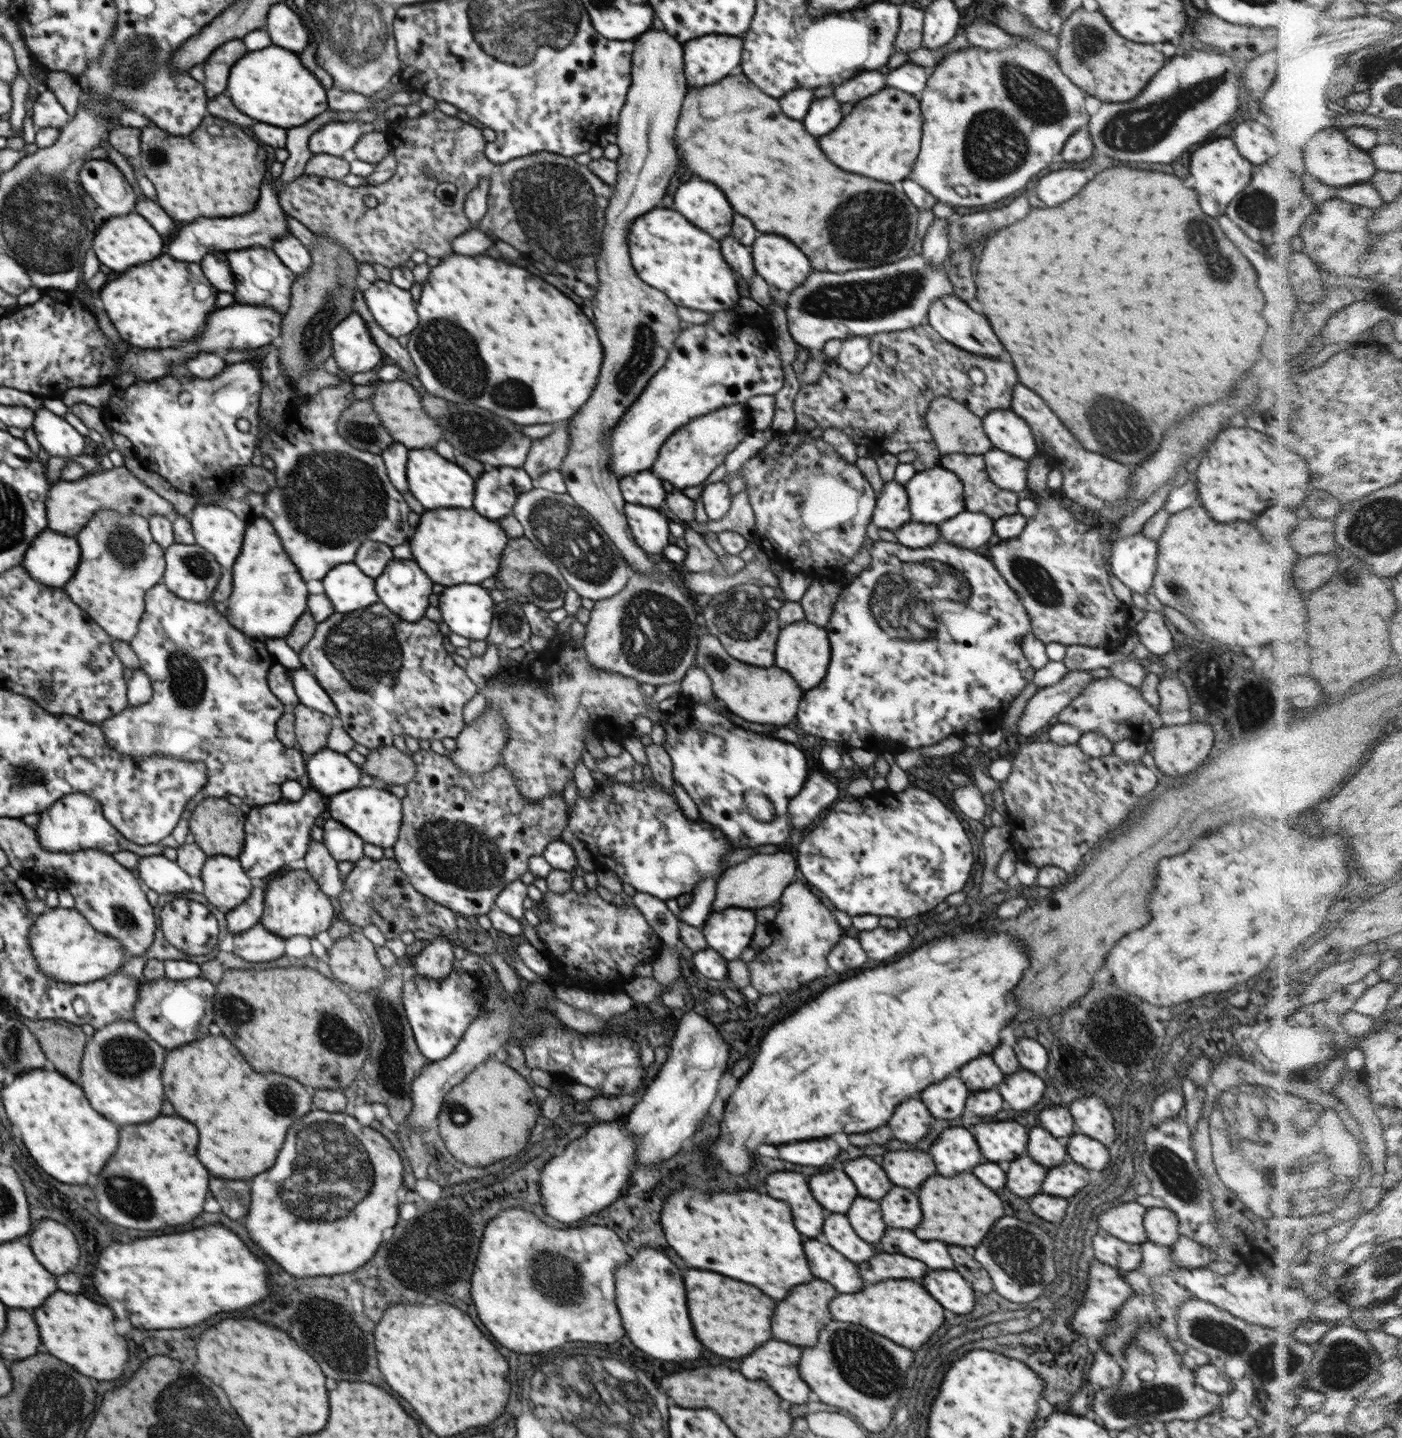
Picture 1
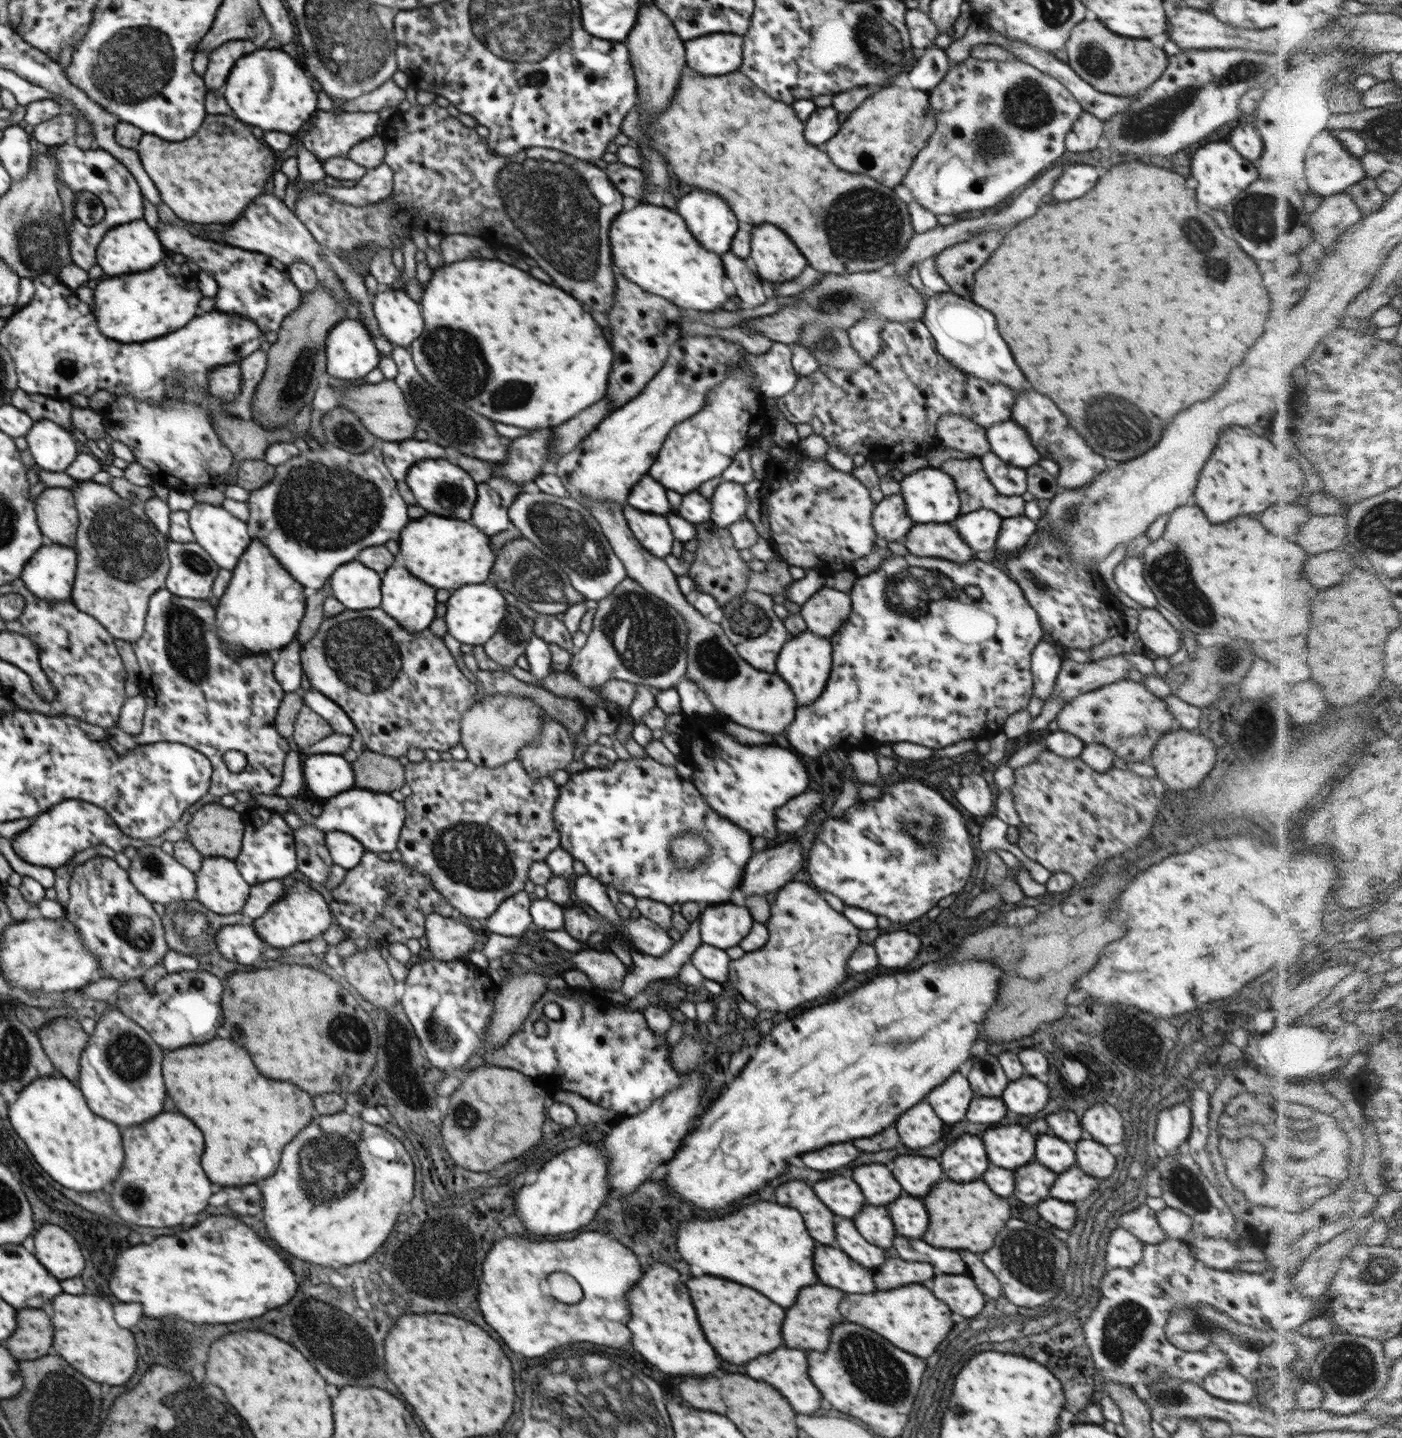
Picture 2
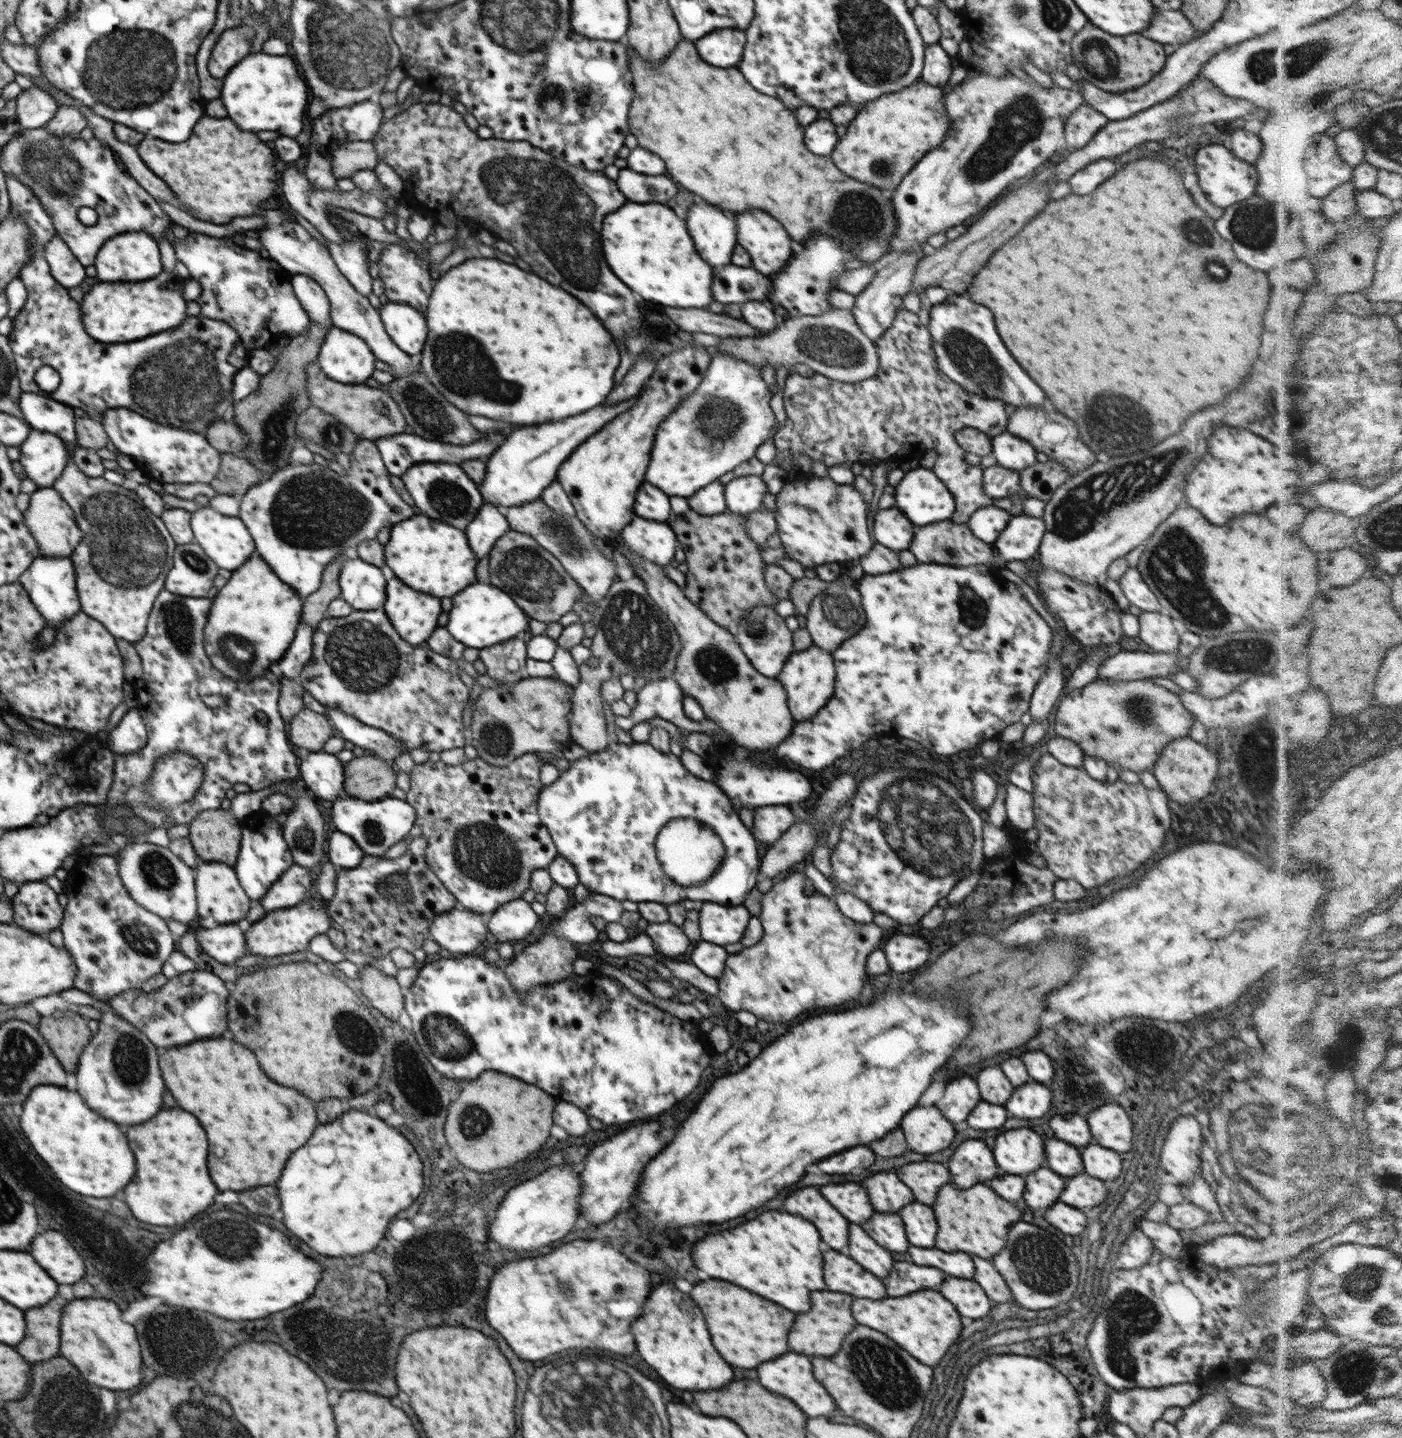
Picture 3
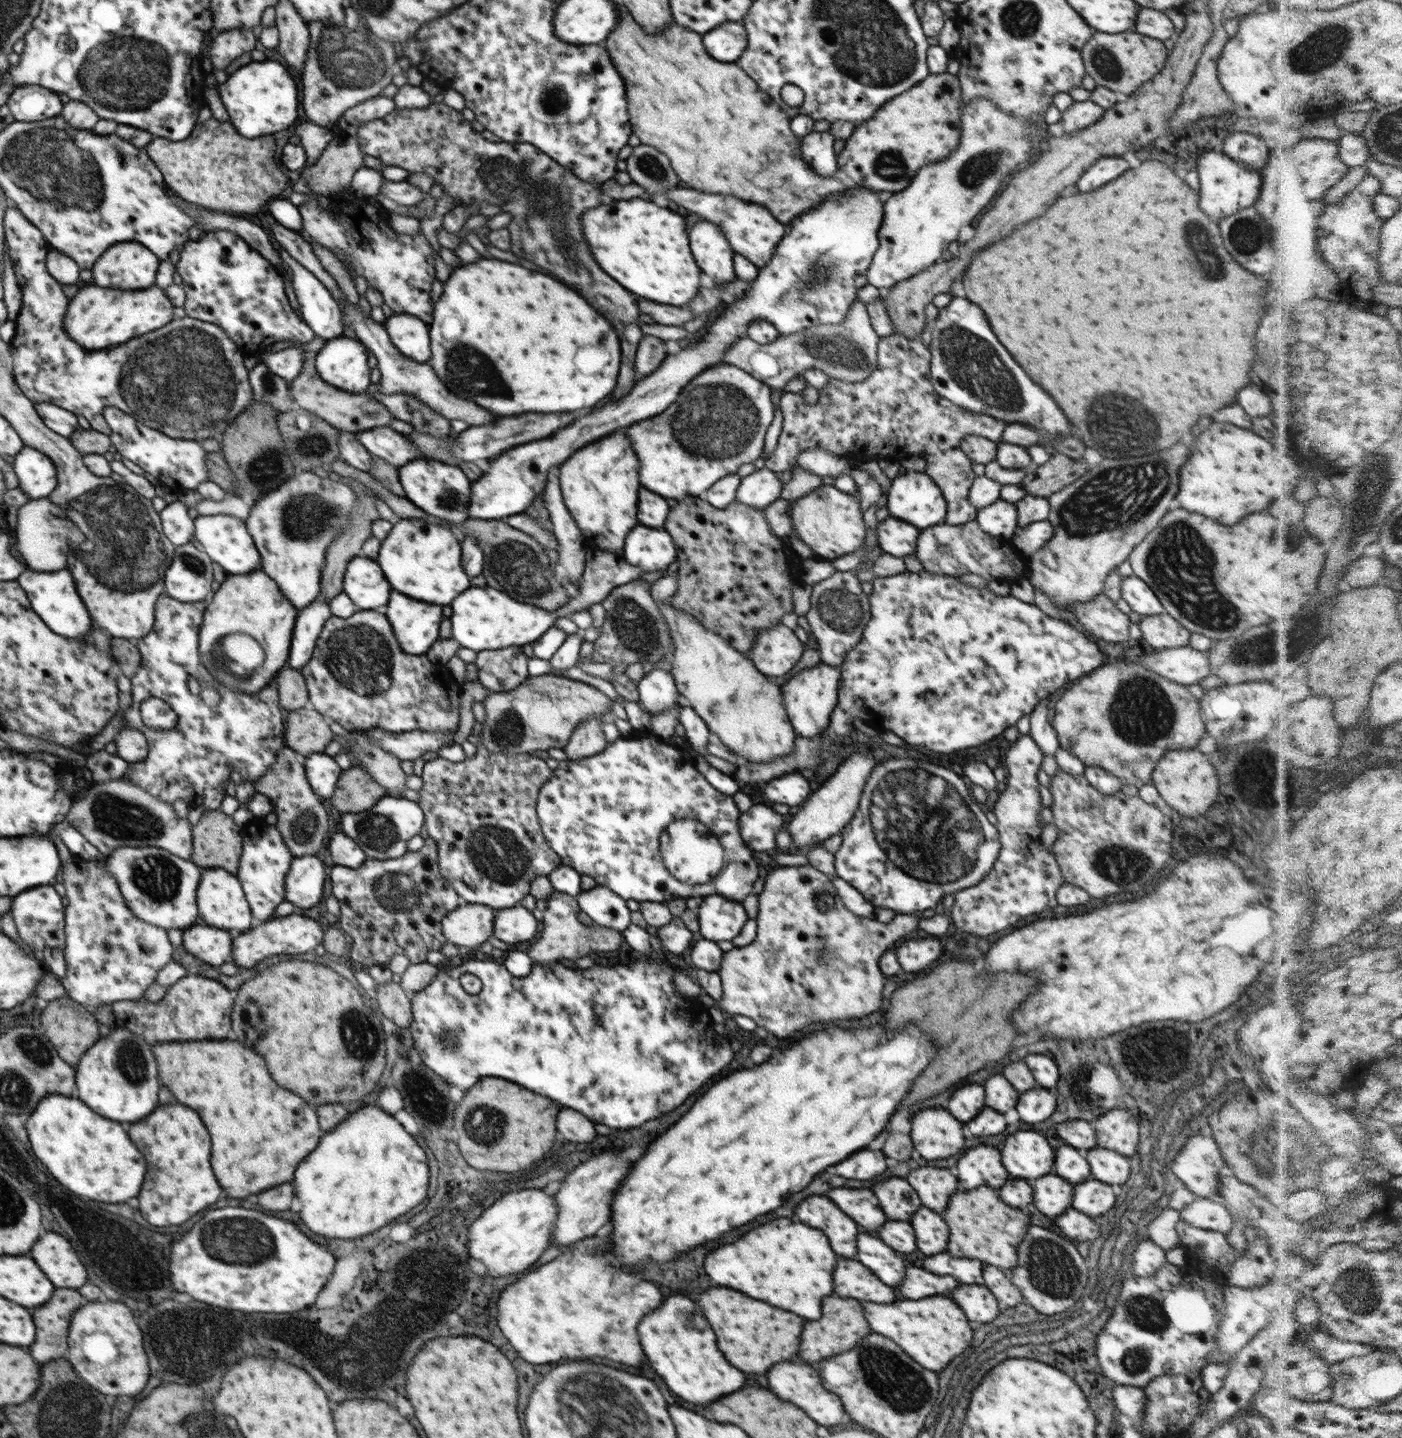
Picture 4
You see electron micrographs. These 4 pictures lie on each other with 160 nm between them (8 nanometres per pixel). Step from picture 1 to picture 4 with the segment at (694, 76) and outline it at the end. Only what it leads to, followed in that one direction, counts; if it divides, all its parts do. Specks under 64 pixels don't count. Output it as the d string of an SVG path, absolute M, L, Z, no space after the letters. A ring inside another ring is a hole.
M726 21L704 34L708 54L720 62L736 62L748 46L746 30L741 22Z

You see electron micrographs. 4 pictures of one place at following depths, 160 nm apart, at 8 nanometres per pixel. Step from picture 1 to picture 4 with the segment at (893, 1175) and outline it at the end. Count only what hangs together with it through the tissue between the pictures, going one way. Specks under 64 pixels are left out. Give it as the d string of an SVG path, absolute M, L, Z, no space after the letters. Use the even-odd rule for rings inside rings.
M918 1168L906 1180L918 1192L922 1206L936 1212L944 1212L950 1196L958 1190L956 1176L944 1168Z

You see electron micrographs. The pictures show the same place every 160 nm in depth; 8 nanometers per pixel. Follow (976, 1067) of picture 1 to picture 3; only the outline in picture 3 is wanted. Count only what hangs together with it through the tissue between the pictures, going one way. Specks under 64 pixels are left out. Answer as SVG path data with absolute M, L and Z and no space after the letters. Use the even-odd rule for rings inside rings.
M986 1065L976 1076L976 1082L981 1100L990 1104L1004 1104L1012 1096L1015 1088L1010 1079L1002 1074L999 1066Z

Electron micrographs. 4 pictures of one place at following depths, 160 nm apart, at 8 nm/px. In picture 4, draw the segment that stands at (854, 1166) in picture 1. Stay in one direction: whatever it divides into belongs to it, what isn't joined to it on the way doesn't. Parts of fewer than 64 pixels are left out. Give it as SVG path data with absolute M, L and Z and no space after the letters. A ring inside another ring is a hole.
M890 1178L882 1184L878 1184L874 1188L874 1194L880 1200L880 1206L882 1206L884 1214L890 1220L910 1222L912 1214L922 1206L918 1194L902 1178Z

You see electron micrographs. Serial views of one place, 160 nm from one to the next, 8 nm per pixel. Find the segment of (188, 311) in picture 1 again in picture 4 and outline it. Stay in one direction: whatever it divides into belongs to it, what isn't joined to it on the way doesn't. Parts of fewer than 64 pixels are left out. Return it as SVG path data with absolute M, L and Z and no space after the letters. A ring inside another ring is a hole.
M158 285L148 290L112 290L100 286L82 288L68 304L68 314L64 316L63 327L68 336L88 350L100 350L112 344L124 344L140 334L158 330L174 318L172 304L164 290Z

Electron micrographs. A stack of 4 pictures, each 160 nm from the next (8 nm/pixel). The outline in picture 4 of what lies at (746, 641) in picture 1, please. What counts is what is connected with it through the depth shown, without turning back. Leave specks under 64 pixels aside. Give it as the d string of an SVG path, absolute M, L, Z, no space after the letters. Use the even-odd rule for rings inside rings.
M780 622L757 634L748 658L762 674L775 679L794 668L804 649L794 631Z

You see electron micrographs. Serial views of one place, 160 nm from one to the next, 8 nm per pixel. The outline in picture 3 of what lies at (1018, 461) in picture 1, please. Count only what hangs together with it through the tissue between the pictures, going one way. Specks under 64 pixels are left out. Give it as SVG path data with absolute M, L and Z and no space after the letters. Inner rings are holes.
M996 465L983 469L984 492L994 499L1009 500L1022 489L1019 471Z

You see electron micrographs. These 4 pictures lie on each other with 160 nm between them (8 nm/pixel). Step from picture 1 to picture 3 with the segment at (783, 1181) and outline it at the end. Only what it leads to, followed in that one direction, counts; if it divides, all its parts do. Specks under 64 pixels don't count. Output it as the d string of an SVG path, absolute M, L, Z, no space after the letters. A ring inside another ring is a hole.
M802 1188L784 1200L784 1208L790 1214L800 1214L808 1222L812 1222L822 1240L834 1248L842 1250L848 1246L848 1220L838 1214L836 1208L814 1188Z

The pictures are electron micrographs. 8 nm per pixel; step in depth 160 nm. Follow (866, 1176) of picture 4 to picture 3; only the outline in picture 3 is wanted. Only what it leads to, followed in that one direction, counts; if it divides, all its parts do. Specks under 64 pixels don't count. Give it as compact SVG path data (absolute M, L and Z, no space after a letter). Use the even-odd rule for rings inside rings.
M856 1146L850 1148L838 1156L832 1156L828 1160L818 1162L820 1170L828 1172L828 1174L848 1174L856 1168L868 1168L870 1164L874 1164L874 1152L866 1146Z

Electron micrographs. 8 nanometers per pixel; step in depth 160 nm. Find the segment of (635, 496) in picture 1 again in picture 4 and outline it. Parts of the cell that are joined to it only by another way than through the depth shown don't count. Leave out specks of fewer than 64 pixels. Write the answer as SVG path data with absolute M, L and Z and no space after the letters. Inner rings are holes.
M644 488L638 492L637 517L639 524L662 529L670 510L668 502L662 496L652 494L650 490L644 490Z

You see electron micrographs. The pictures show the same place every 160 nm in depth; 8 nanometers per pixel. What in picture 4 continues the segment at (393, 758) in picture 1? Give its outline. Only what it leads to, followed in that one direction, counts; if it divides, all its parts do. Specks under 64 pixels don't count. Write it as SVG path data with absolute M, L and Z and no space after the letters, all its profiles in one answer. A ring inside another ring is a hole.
M352 765L342 772L330 800L338 812L354 813L372 808L386 794L386 789L378 785L365 768Z

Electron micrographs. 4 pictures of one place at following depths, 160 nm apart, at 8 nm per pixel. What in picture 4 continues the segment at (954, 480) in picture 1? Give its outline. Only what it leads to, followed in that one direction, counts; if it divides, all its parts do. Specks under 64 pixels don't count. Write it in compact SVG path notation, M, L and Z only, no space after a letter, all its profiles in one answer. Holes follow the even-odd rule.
M908 470L891 480L887 496L889 516L916 528L944 522L946 500L938 485L924 471Z

